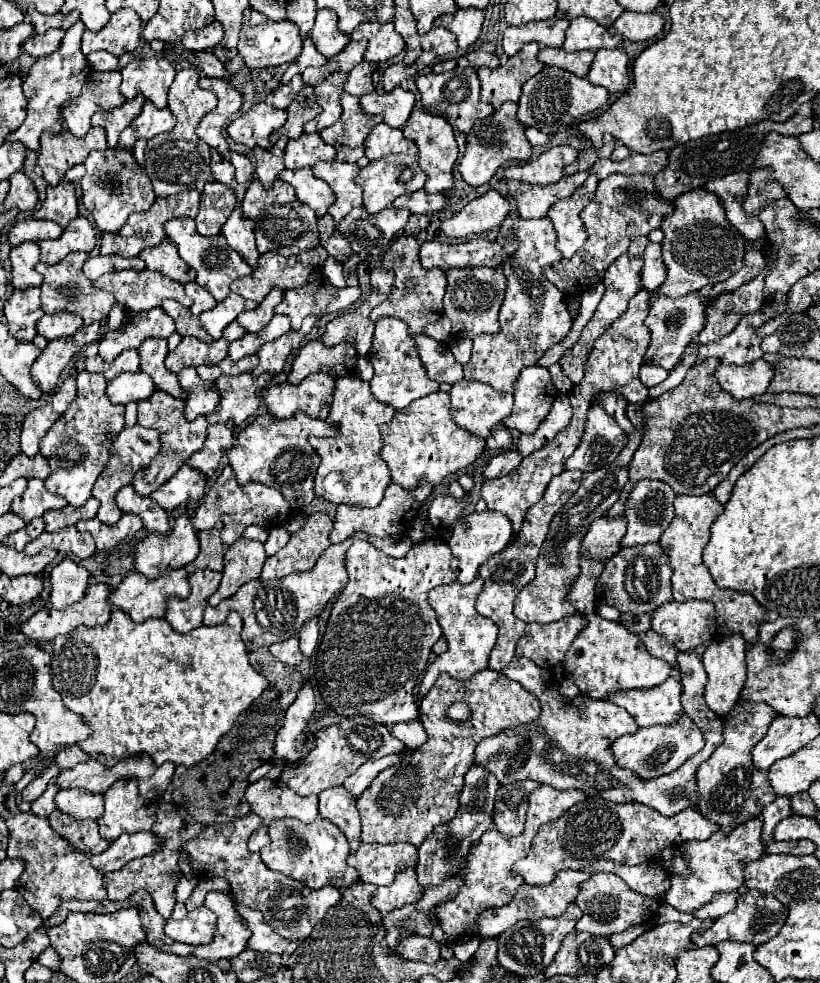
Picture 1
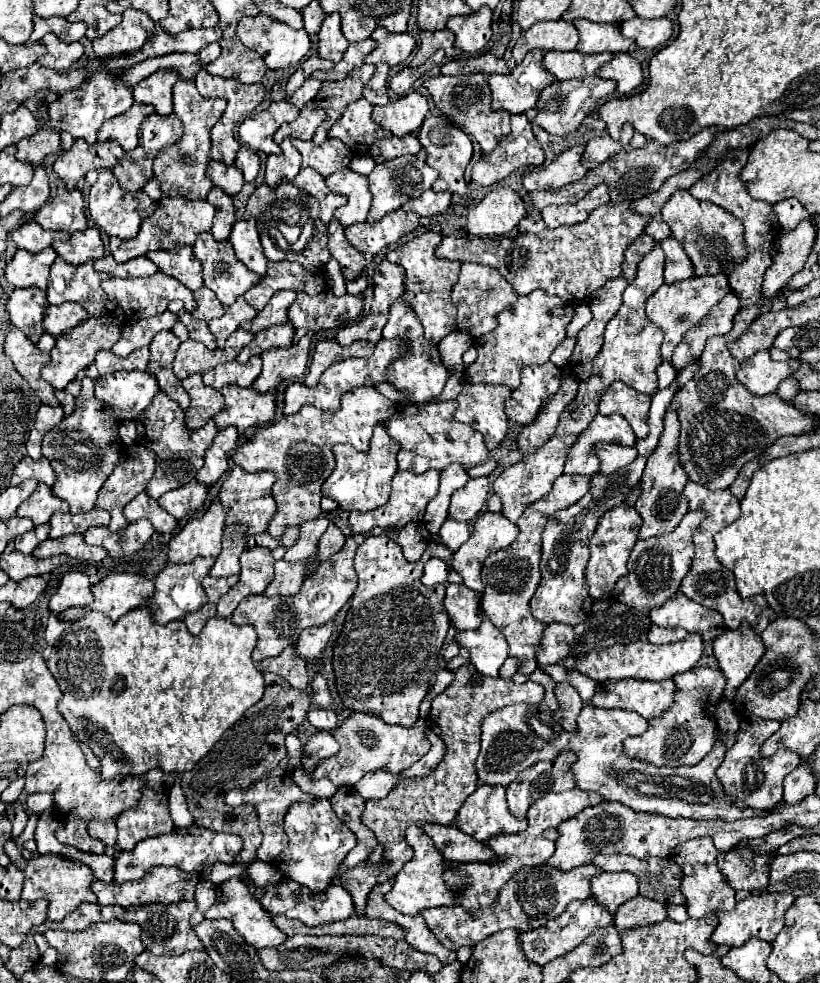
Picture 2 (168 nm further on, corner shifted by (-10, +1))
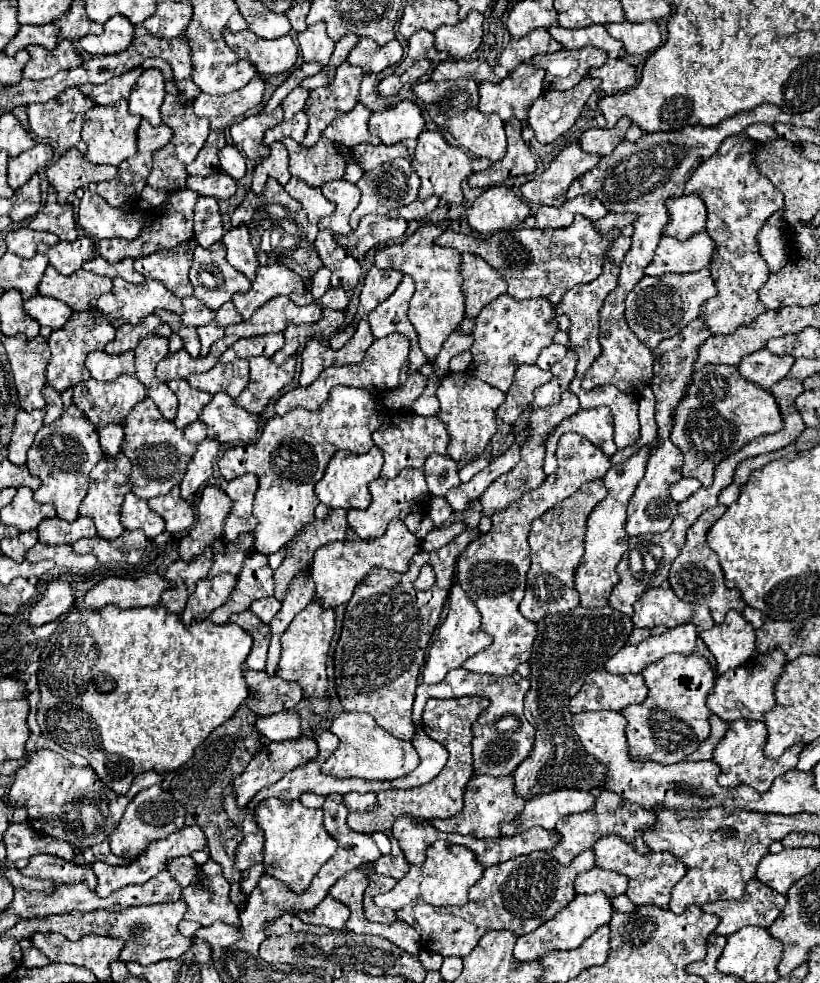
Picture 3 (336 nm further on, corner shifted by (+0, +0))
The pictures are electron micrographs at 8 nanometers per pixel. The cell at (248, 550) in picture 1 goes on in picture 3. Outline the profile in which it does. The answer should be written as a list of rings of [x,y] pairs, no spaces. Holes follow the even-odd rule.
[[[253,553],[245,559],[241,573],[237,577],[237,585],[229,595],[229,601],[221,605],[221,609],[211,613],[211,621],[217,625],[225,625],[231,613],[239,613],[249,609],[255,599],[273,595],[273,571],[267,563],[267,555]]]

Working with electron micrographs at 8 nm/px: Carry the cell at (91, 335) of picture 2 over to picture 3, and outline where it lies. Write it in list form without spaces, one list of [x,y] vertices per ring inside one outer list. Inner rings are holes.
[[[97,311],[73,313],[69,317],[69,321],[63,325],[63,329],[53,331],[51,337],[49,337],[51,359],[49,359],[49,365],[45,369],[47,385],[51,385],[53,389],[57,389],[61,393],[61,391],[77,385],[79,381],[87,381],[89,379],[89,371],[83,365],[87,353],[105,349],[105,345],[113,337],[115,337],[115,327],[109,321],[105,321],[105,317],[101,317],[101,313],[97,313]]]

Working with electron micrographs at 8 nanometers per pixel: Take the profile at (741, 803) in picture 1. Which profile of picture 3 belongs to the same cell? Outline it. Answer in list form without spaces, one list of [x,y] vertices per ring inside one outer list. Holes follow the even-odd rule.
[[[749,719],[733,721],[733,725],[729,727],[725,737],[719,741],[717,749],[713,751],[713,761],[721,767],[721,775],[719,775],[721,787],[749,785],[749,787],[757,789],[759,793],[765,793],[773,785],[773,781],[777,777],[781,777],[781,773],[787,773],[789,769],[793,769],[797,765],[803,745],[791,746],[779,759],[767,759],[763,755],[765,737],[767,737],[767,729],[765,729],[763,721],[749,721]]]

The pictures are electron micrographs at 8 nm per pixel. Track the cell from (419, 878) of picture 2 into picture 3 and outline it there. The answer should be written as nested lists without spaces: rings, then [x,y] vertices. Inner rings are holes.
[[[435,841],[433,847],[427,851],[427,859],[421,865],[411,865],[407,877],[399,879],[389,893],[377,895],[375,903],[379,907],[389,907],[389,909],[403,909],[405,905],[417,905],[417,903],[429,903],[433,907],[447,907],[447,905],[461,907],[467,903],[469,887],[481,879],[483,871],[485,871],[483,865],[475,861],[475,855],[469,849],[453,845],[449,841]]]

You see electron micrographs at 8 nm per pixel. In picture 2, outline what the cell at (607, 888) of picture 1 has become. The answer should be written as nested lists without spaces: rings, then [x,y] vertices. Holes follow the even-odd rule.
[[[601,872],[591,878],[591,892],[601,906],[615,914],[623,902],[639,894],[639,886],[629,872]]]

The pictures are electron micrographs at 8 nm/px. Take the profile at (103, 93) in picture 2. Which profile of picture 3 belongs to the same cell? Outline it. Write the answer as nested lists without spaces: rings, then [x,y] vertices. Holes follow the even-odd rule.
[[[69,87],[65,89],[59,97],[47,101],[47,103],[37,103],[37,105],[29,105],[29,127],[31,131],[41,137],[41,139],[49,139],[53,143],[57,143],[63,151],[77,147],[81,153],[85,153],[87,145],[81,139],[81,127],[83,127],[83,115],[93,109],[97,103],[91,97],[85,97],[79,87]]]

